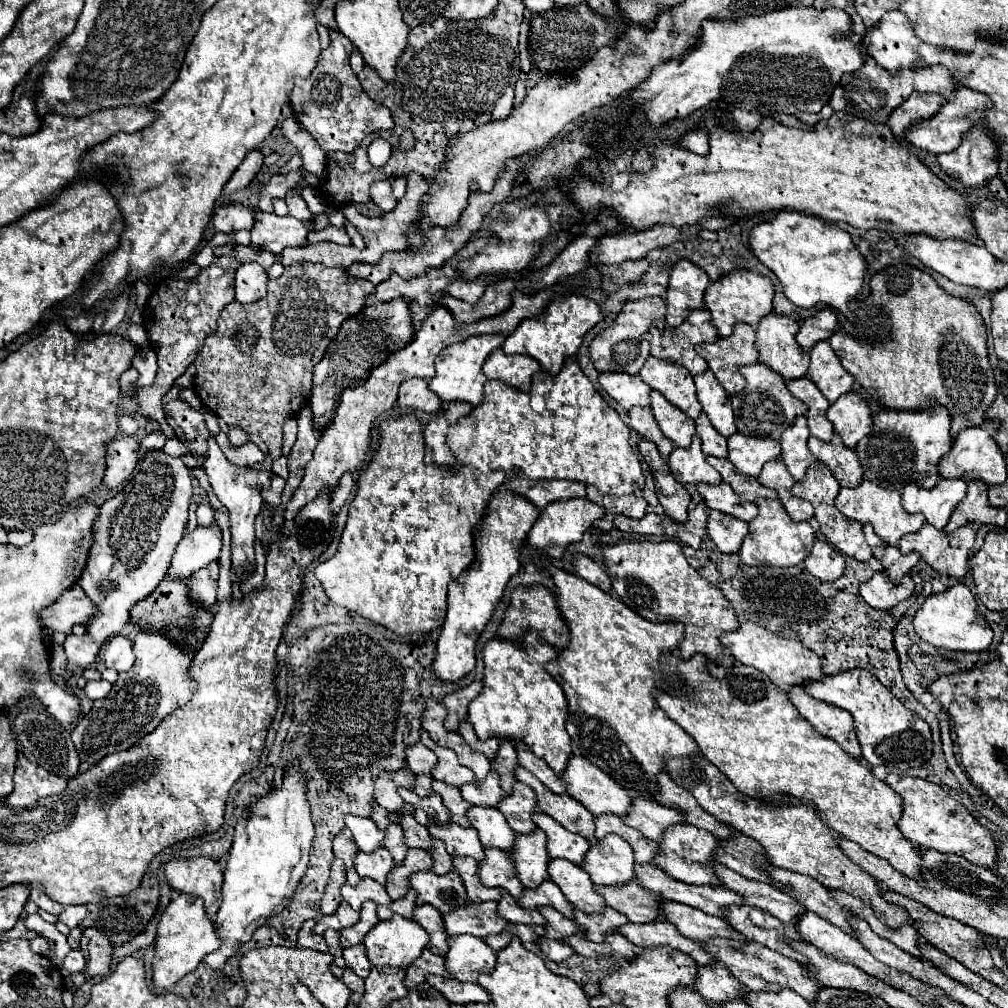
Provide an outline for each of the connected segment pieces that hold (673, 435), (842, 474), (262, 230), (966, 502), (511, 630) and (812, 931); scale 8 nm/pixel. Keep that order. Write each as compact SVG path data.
M657 390L651 392L651 410L655 414L655 420L659 422L659 428L675 446L687 448L691 444L691 438L695 434L695 420L691 420L685 412L673 406Z
M815 436L809 438L809 450L833 472L839 486L859 486L863 478L863 468L859 464L859 458L855 450L847 448L841 440L841 436L833 436L829 442L823 442Z
M253 208L255 224L251 228L251 238L255 246L265 246L273 254L281 254L287 246L305 246L307 234L313 230L311 226L305 226L303 222L297 222L293 216L277 216L267 214Z
M981 480L969 482L967 496L957 504L953 510L949 524L945 526L945 532L955 532L965 522L975 524L989 524L989 526L1005 526L1007 522L1007 508L991 506L987 500L987 486Z
M519 586L519 588L513 590L511 602L505 610L505 618L501 620L497 636L519 640L523 636L523 632L529 630L529 628L535 628L539 632L539 636L543 636L557 650L563 650L569 642L567 624L561 620L561 614L557 612L555 596L545 586Z
M803 912L799 918L797 918L797 924L795 924L795 930L799 932L801 940L803 942L809 942L813 944L817 950L821 950L825 956L831 956L831 958L837 958L841 962L849 962L861 970L865 970L867 974L891 984L891 986L897 986L901 990L905 990L907 994L913 994L915 998L921 998L921 1002L925 1004L933 1004L933 998L935 996L943 996L941 990L933 990L933 986L921 986L921 982L917 982L915 978L905 978L905 974L897 974L897 970L889 970L889 966L881 966L881 962L873 960L873 956L867 952L867 950L861 950L861 946L857 946L857 942L853 942L853 938L849 938L849 934L845 934L843 930L839 930L837 926L829 924L827 920L819 918L817 914L813 912Z

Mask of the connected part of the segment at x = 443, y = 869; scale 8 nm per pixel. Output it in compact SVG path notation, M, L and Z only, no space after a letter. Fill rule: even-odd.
M433 838L433 846L427 850L433 858L433 866L431 866L431 872L435 874L447 874L447 872L453 872L453 864L451 864L451 856L447 854L445 850L445 844L437 838Z

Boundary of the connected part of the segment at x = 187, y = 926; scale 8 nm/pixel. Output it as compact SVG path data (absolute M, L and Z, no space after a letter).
M179 894L161 914L155 938L155 958L153 958L153 984L157 988L169 988L179 982L185 974L193 972L197 964L209 952L217 950L221 940L213 930L213 922L207 918L205 908L201 906L201 898L191 894Z

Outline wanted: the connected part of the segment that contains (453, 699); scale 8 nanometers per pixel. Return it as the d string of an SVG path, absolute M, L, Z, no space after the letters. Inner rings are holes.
M475 680L471 684L467 684L465 688L451 692L443 698L443 704L447 708L447 718L445 718L447 730L457 730L457 722L461 722L461 718L467 718L467 706L479 694L481 688L483 688L483 684L479 680Z

